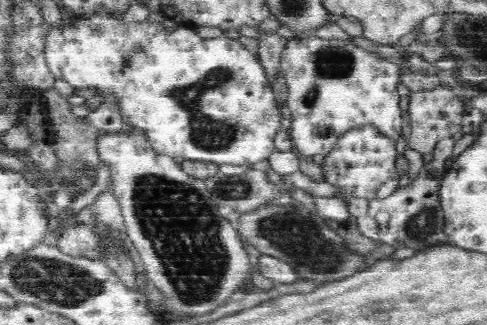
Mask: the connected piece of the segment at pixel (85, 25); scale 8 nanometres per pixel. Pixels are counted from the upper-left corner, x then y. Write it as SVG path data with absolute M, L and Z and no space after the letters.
M92 14L88 18L71 18L68 24L57 24L50 30L46 41L44 42L42 52L48 69L52 71L56 79L66 80L76 89L95 88L100 98L105 99L110 94L115 96L121 116L128 118L128 125L136 128L142 128L152 147L160 154L167 154L174 157L177 161L188 159L189 161L206 161L216 164L235 164L251 165L253 167L263 166L269 156L274 152L274 140L276 135L282 130L282 115L276 103L276 94L270 87L271 79L267 77L267 71L264 70L263 63L258 60L257 54L252 54L246 50L238 39L231 40L226 36L204 40L198 36L195 28L179 27L177 30L166 30L159 22L123 22L123 14Z

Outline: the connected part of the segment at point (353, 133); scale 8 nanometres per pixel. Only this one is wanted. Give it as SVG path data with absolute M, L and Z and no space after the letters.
M365 124L351 127L337 135L332 150L324 155L321 168L324 170L325 182L336 186L344 197L374 200L386 198L398 188L399 176L394 165L395 160L394 141L376 126Z

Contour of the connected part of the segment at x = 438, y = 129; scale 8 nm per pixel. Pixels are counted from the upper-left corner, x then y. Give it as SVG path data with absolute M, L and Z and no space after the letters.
M446 84L437 85L432 90L410 92L408 114L411 120L410 138L407 146L418 153L431 153L436 143L460 132L464 103Z

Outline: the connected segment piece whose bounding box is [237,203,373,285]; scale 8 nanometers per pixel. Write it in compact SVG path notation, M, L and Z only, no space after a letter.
M302 204L262 205L255 213L241 213L238 222L241 240L255 246L262 255L287 262L300 278L313 280L318 285L352 276L363 268L366 258L373 258L348 251L342 237L328 227L325 217L312 214Z

